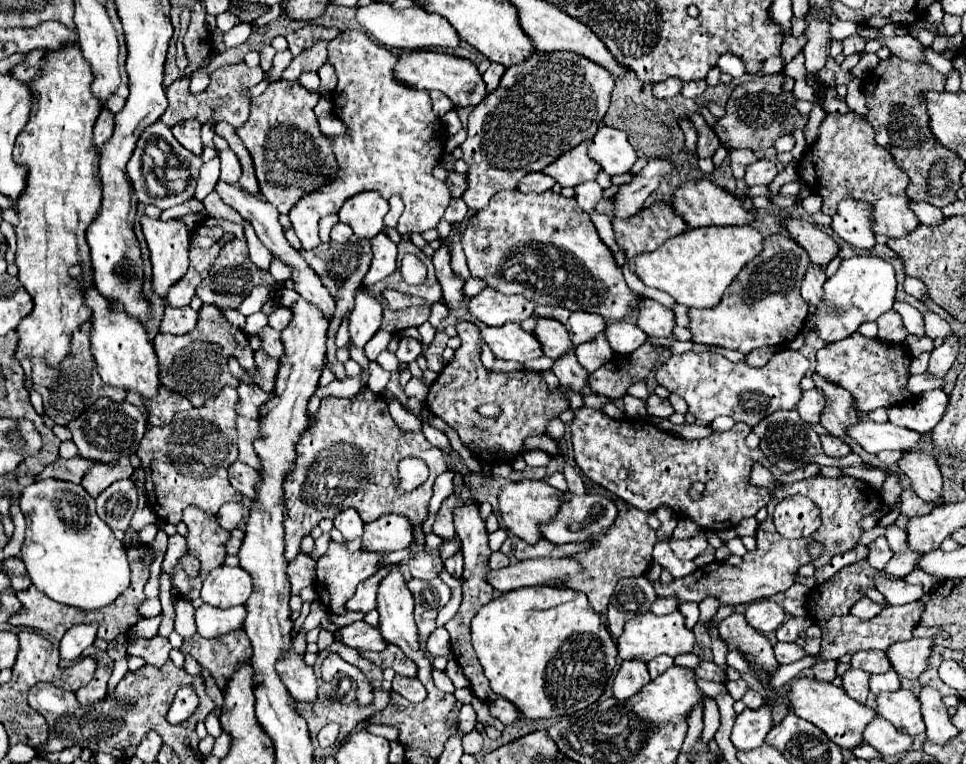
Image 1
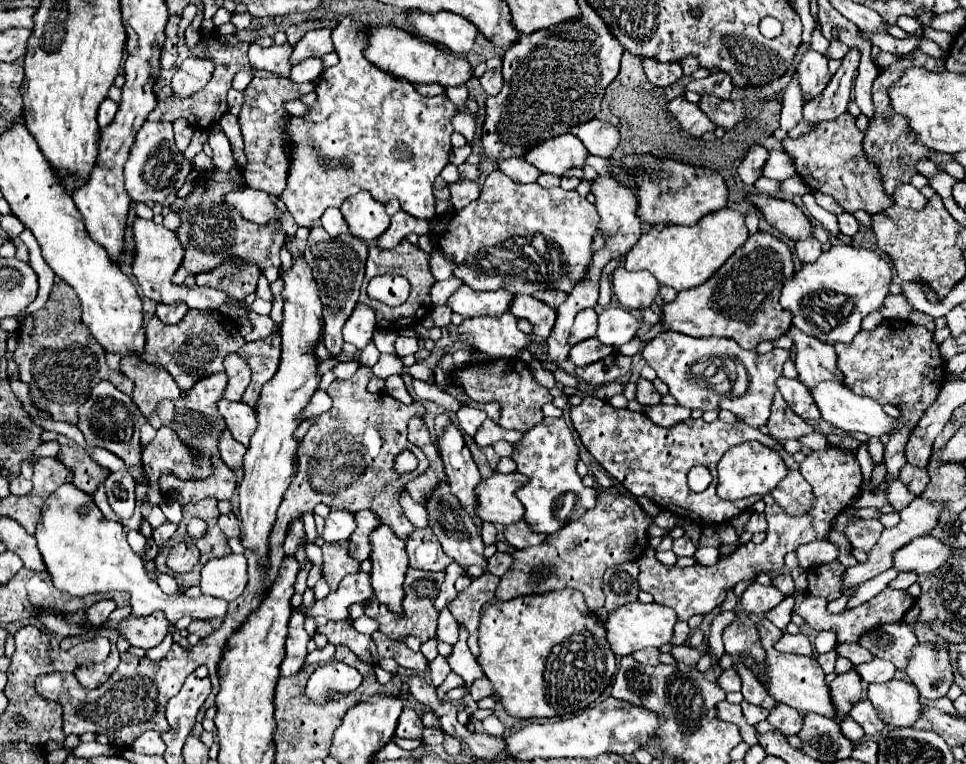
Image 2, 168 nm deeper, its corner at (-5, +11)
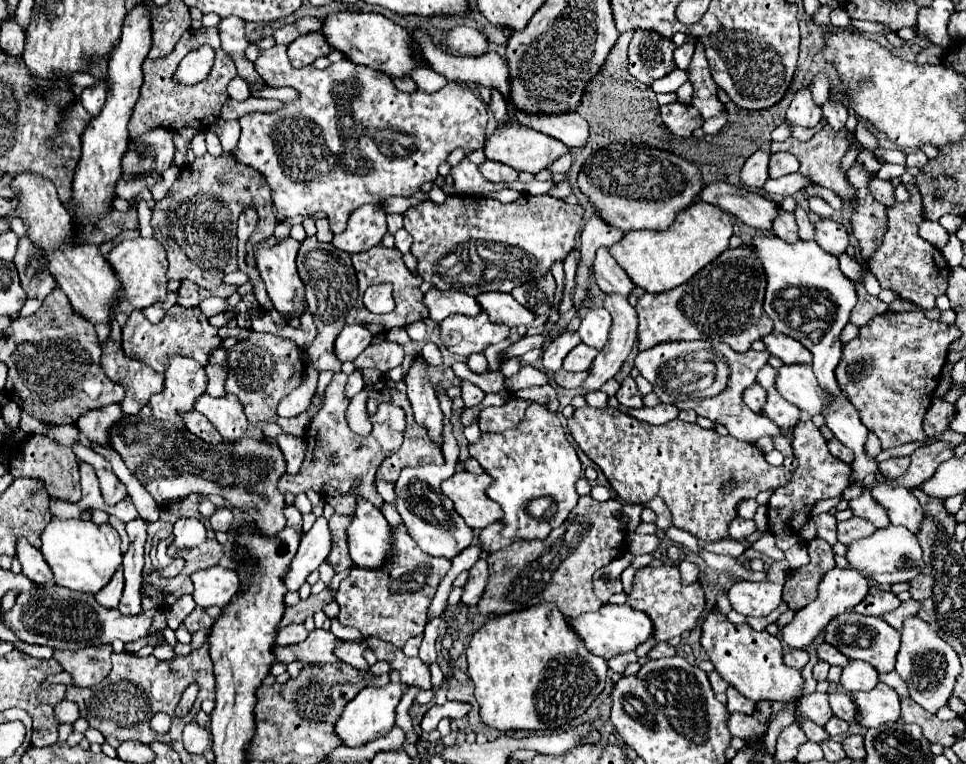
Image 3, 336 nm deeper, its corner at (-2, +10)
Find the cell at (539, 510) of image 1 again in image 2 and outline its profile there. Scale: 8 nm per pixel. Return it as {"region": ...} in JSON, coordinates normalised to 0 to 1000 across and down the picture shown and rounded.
{"region":[[[510,620],[504,628],[498,628],[492,636],[494,652],[494,675],[498,683],[508,686],[531,686],[541,681],[541,660],[535,654],[533,641],[546,631],[543,623],[529,620]]]}

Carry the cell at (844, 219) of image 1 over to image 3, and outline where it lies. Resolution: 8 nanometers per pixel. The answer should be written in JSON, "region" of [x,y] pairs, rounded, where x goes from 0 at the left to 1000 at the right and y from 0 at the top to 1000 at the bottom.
{"region":[[[861,287],[847,289],[845,292],[845,318],[851,326],[857,326],[857,331],[870,334],[878,323],[878,302],[874,300],[874,295]]]}

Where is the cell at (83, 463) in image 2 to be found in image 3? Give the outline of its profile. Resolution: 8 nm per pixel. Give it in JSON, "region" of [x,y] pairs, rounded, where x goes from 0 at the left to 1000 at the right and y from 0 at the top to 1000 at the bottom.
{"region":[[[31,569],[29,577],[23,580],[23,593],[25,593],[25,601],[21,606],[12,609],[12,622],[21,616],[14,624],[41,624],[41,627],[46,627],[46,635],[48,635],[52,651],[72,656],[72,658],[83,656],[83,622],[81,622],[81,611],[79,611],[79,598],[72,588],[56,580],[54,575],[50,575],[46,569]]]}

